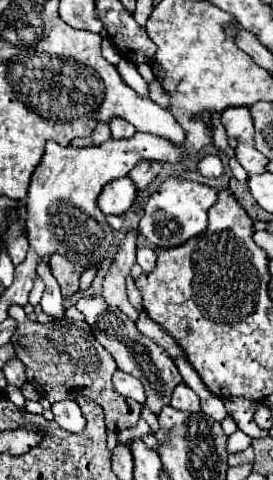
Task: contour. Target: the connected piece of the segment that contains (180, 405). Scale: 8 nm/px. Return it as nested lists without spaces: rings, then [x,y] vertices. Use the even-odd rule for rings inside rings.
[[[178,385],[174,389],[174,395],[172,395],[172,403],[170,403],[174,409],[180,409],[180,411],[188,411],[188,413],[198,413],[200,411],[200,399],[198,395],[186,387],[186,385]]]

